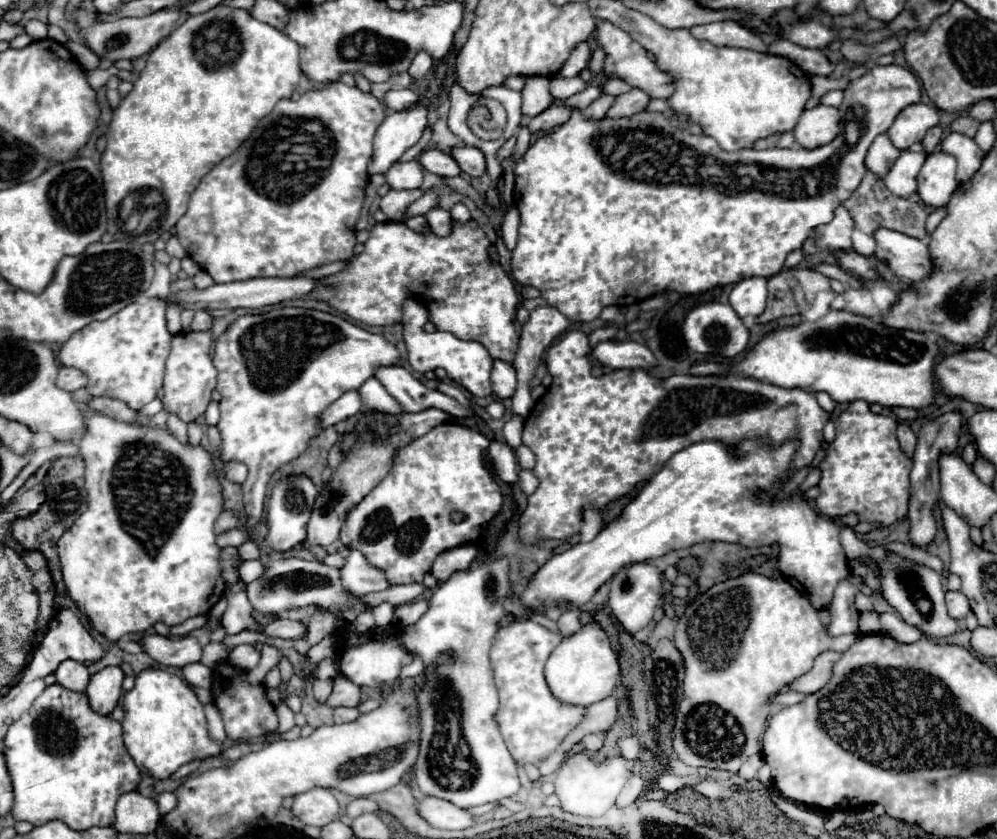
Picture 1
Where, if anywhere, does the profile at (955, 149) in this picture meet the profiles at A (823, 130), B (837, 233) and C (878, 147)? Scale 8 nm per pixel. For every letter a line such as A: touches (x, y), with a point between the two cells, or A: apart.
A: apart
B: apart
C: apart

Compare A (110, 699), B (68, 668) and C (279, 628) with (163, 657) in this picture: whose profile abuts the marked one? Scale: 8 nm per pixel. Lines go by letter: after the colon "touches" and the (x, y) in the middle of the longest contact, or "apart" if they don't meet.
A: apart
B: apart
C: apart

